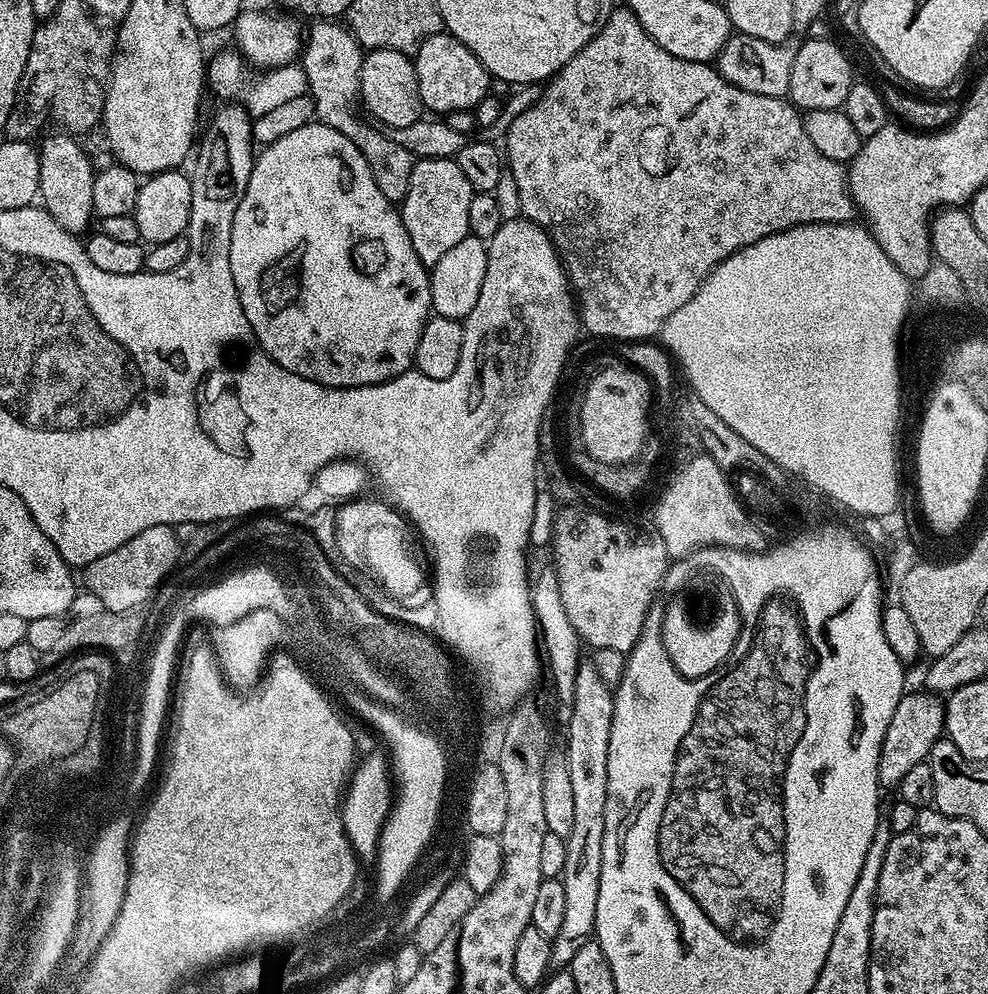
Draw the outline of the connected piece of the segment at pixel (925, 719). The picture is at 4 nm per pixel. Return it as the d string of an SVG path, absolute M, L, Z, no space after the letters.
M919 690L901 695L898 706L894 706L894 718L890 718L890 726L886 726L886 738L882 738L882 750L878 762L878 778L881 785L899 785L902 774L910 771L910 766L923 764L932 753L932 747L944 736L944 700L939 695L927 690Z

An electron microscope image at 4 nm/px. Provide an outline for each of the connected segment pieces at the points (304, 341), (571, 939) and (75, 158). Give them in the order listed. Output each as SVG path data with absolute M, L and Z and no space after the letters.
M319 122L311 123L290 129L269 148L264 148L261 152L259 149L258 155L253 159L250 182L246 182L246 194L242 202L238 202L238 211L234 214L234 230L230 230L230 274L234 274L234 286L238 290L242 310L246 310L246 322L250 322L260 348L267 356L274 358L278 366L327 388L361 388L381 384L413 367L418 338L422 338L422 330L430 318L432 307L430 272L424 267L418 254L414 254L410 234L406 234L406 226L397 205L388 200L382 190L378 190L374 174L370 174L370 166L366 166L366 158L362 158L362 150L358 150L358 146L354 146L354 142L346 138L346 134L338 134L338 130Z
M580 663L578 666L577 678L574 683L574 700L567 709L568 741L564 744L564 752L568 755L568 760L566 759L566 767L570 774L570 787L572 793L574 793L574 827L570 830L570 834L565 839L566 862L563 875L559 877L562 886L566 886L566 911L561 929L558 930L556 936L551 937L552 949L550 950L550 969L552 970L567 969L572 963L574 954L578 954L578 950L582 950L582 946L589 943L590 937L596 931L596 927L594 926L594 914L598 914L598 882L600 881L600 875L602 874L602 838L604 837L604 831L606 830L606 762L608 761L608 747L610 746L610 722L612 721L612 715L614 714L614 706L612 705L613 695L613 689L605 684L603 680L598 678L598 670L596 669L595 663Z
M62 130L51 131L42 139L39 151L39 203L52 215L54 222L73 234L87 233L88 223L94 220L94 178L96 172L73 135Z

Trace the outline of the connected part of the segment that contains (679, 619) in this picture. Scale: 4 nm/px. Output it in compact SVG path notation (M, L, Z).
M669 599L666 606L668 609L664 612L664 621L659 621L658 634L664 643L663 655L668 655L667 663L675 672L688 680L697 680L715 672L731 657L728 655L735 650L736 640L738 644L742 636L742 617L737 604L732 608L732 612L728 612L728 620L724 620L724 616L712 616L708 624L694 616L688 616L688 608L684 608L680 600Z

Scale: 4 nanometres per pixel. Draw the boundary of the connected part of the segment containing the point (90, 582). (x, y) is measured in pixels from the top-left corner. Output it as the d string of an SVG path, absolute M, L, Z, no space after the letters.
M173 525L150 526L150 530L134 534L130 542L122 542L118 550L110 550L110 554L102 554L102 558L90 562L83 569L82 584L100 599L107 611L131 613L139 604L147 605L157 595L161 585L173 575L176 559L181 556L182 547Z

